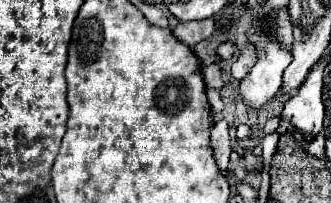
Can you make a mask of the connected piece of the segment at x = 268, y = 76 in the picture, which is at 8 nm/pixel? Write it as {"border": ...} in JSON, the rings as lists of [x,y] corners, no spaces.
{"border":[[[254,35],[252,43],[258,49],[258,63],[240,81],[240,95],[248,113],[258,115],[280,91],[282,73],[290,65],[292,53],[264,35]]]}

